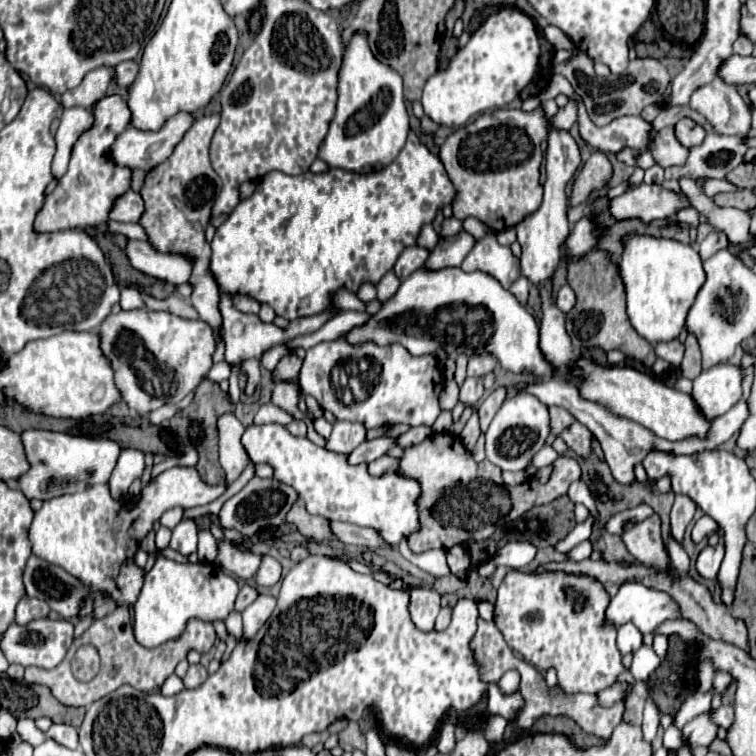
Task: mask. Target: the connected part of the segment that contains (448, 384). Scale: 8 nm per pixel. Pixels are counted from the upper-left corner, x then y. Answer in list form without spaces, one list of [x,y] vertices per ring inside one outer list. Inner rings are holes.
[[[455,380],[446,381],[439,397],[442,410],[452,410],[459,402],[459,387]]]

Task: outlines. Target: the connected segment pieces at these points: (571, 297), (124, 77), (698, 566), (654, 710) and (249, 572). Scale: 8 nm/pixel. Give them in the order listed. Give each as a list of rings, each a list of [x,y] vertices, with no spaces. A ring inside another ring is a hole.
[[[563,284],[561,290],[557,292],[555,304],[557,304],[557,308],[559,308],[561,312],[569,312],[569,310],[575,306],[575,294],[573,294],[573,290],[571,290],[567,284]]]
[[[127,60],[127,62],[121,62],[115,66],[115,74],[113,74],[113,80],[117,82],[117,86],[121,88],[127,88],[129,82],[133,82],[133,78],[137,76],[137,70],[139,70],[139,64],[133,62],[133,60]]]
[[[721,542],[717,546],[705,546],[699,556],[697,556],[697,562],[695,562],[695,570],[699,572],[699,576],[703,578],[709,578],[709,580],[715,580],[717,576],[717,570],[721,566],[721,554],[725,554]]]
[[[649,698],[645,702],[645,718],[643,718],[643,738],[647,742],[651,742],[657,734],[659,728],[659,708],[655,706],[655,702]]]
[[[217,540],[217,558],[215,564],[221,564],[223,570],[235,574],[237,578],[251,580],[261,564],[261,556],[253,552],[241,552],[235,544],[227,540]]]

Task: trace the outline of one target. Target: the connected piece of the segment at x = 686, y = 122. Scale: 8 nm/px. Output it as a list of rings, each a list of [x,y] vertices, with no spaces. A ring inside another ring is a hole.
[[[681,118],[677,124],[675,124],[675,138],[685,146],[685,148],[691,148],[691,146],[699,146],[705,138],[705,130],[693,122],[691,118]]]

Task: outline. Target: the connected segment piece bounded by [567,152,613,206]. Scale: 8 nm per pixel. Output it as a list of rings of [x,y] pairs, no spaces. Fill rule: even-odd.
[[[593,152],[587,164],[581,168],[579,176],[573,178],[571,194],[567,198],[567,206],[577,206],[589,198],[591,192],[603,188],[613,176],[611,162],[603,152]]]

